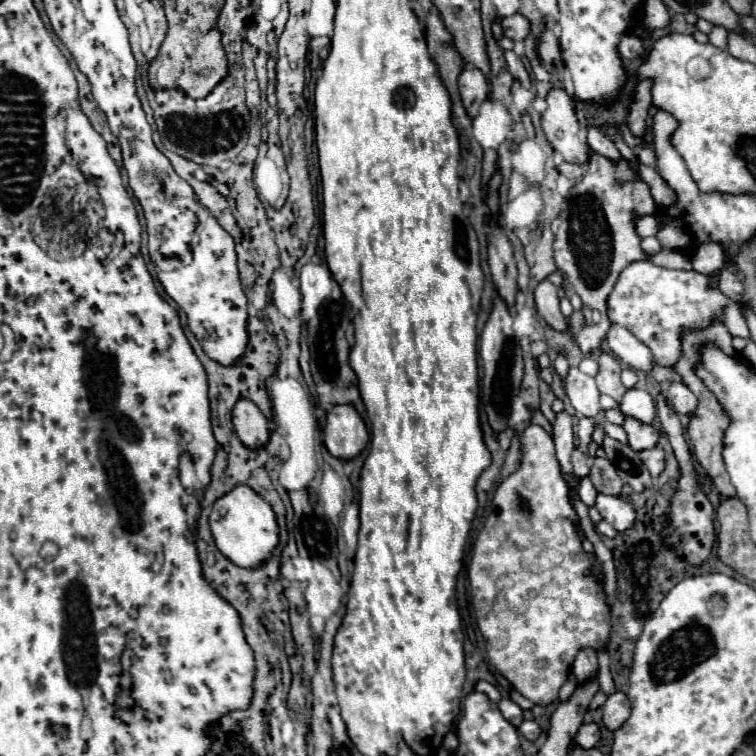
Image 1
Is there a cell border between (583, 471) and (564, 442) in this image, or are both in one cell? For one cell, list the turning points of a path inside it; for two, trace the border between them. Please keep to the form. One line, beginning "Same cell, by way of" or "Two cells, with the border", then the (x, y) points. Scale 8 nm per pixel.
Two cells, with the border (574, 448), (574, 451), (571, 453), (570, 460), (573, 473), (580, 480)

